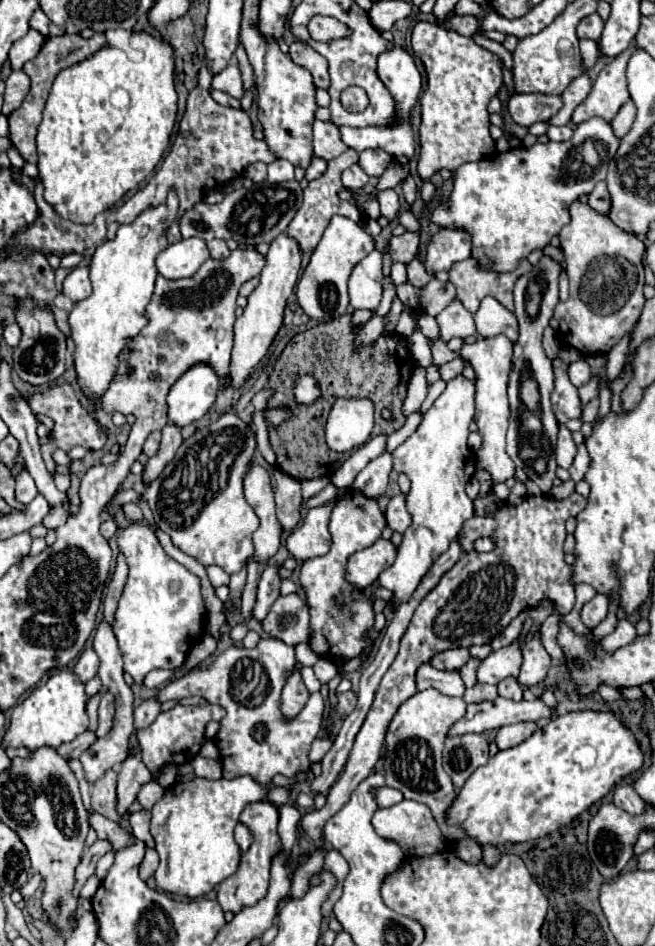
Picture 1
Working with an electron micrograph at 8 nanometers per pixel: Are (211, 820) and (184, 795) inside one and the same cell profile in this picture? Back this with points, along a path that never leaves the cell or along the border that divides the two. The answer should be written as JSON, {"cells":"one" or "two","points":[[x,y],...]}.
{"cells":"one","points":[[191,812]]}

